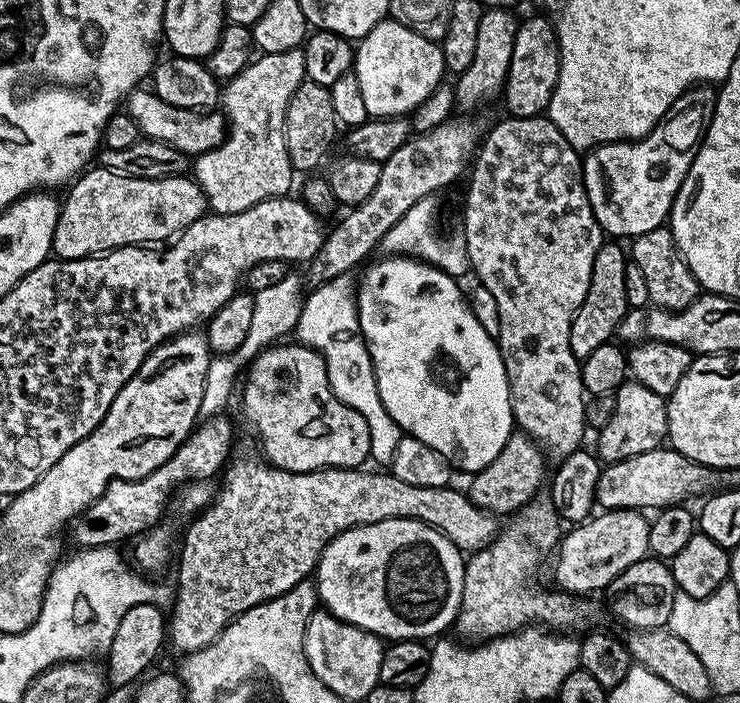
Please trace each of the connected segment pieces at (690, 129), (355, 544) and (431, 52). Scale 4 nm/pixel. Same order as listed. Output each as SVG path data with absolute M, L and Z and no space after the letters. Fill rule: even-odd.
M693 86L683 92L672 103L671 110L651 132L641 140L617 140L614 144L599 144L583 157L584 189L590 198L594 218L609 237L628 236L635 238L646 234L646 230L661 227L672 215L672 203L698 154L708 123L716 109L717 89L712 86Z
M383 520L338 534L324 547L316 563L314 583L317 599L325 611L350 622L380 639L428 640L441 635L455 623L460 610L466 560L460 549L441 532L417 520Z
M385 18L358 41L354 48L354 71L369 117L404 116L416 111L419 104L445 79L446 69L439 43L422 38L410 26Z

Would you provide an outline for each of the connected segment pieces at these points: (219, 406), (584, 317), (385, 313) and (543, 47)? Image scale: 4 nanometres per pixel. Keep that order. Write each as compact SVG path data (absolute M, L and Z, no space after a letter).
M290 272L277 285L270 286L269 289L258 291L253 295L254 321L250 324L249 334L242 342L242 346L228 355L215 355L207 368L206 386L203 387L202 406L200 407L201 417L207 418L221 413L232 396L235 384L237 387L239 378L252 359L265 348L287 337L284 336L287 333L289 335L295 331L303 304L304 289L302 290L302 286L304 287L303 281L300 282L296 274Z
M601 243L598 254L594 254L594 266L590 274L590 290L586 290L586 298L576 311L570 326L570 350L577 360L584 361L587 356L594 354L598 346L609 343L617 335L622 318L628 313L626 302L626 266L629 257L619 248L619 243Z
M392 254L384 259L388 260L380 260L377 264L369 263L363 269L363 272L365 271L364 281L361 284L359 281L354 292L360 319L360 333L364 335L364 341L376 371L378 394L382 394L382 406L386 406L386 410L390 410L390 418L394 418L394 422L398 422L401 433L418 438L418 442L426 442L426 446L434 446L434 450L438 450L438 454L442 454L442 458L446 458L453 469L460 471L461 468L462 471L468 472L467 474L475 474L490 462L494 462L494 458L498 458L498 450L502 450L502 446L506 446L506 442L514 431L510 386L506 378L506 366L502 362L499 343L490 334L486 334L486 330L482 330L478 318L474 318L465 293L463 291L460 293L460 288L456 285L459 283L453 277L434 266L423 264L418 258L411 256Z
M547 15L523 17L518 26L518 34L514 34L514 50L510 57L510 70L506 74L506 82L502 100L508 107L508 116L530 118L544 116L548 111L548 103L554 94L554 86L558 82L560 69L560 47L552 21Z

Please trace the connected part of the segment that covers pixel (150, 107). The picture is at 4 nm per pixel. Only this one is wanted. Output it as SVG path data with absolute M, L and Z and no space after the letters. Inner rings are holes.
M144 86L137 87L136 91L130 93L126 101L126 111L130 118L134 118L134 122L147 139L174 146L188 158L214 150L228 134L228 122L223 111L182 110L178 106L170 106L170 102L162 102L162 98L158 98L155 92Z

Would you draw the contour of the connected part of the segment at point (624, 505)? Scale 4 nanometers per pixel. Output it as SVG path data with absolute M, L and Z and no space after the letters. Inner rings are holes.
M661 446L646 450L646 454L634 454L634 458L604 464L598 478L596 503L604 510L670 508L673 504L688 502L691 496L696 496L699 492L707 493L713 487L712 476L713 469L678 454L670 446Z

